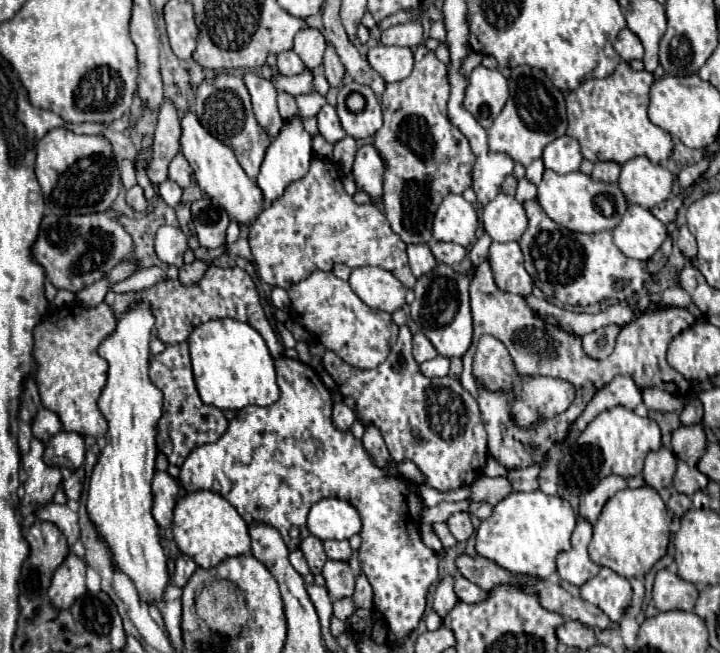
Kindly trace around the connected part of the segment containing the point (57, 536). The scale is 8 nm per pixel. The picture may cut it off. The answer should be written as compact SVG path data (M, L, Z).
M41 520L27 530L25 538L31 546L31 556L21 570L19 590L27 598L41 598L47 594L53 568L57 568L69 554L69 546L55 524Z

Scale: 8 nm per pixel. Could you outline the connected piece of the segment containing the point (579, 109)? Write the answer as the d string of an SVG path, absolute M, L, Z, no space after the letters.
M621 62L611 76L585 80L577 90L569 92L567 134L579 140L581 152L587 160L613 160L617 164L625 164L627 160L643 154L655 164L667 162L673 150L671 136L663 128L655 126L647 116L651 82L653 74L647 74L645 70L635 72L627 62Z

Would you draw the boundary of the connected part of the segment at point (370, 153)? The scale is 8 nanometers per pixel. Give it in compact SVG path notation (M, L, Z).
M373 146L359 148L353 164L353 178L359 190L367 192L373 204L383 196L383 162Z

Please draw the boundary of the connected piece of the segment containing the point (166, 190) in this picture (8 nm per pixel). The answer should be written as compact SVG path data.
M165 180L165 182L159 184L159 196L161 196L161 200L163 200L167 206L171 206L171 208L175 208L175 206L179 204L181 192L183 192L183 190L181 190L179 186L175 186L175 182L171 182L171 180Z

